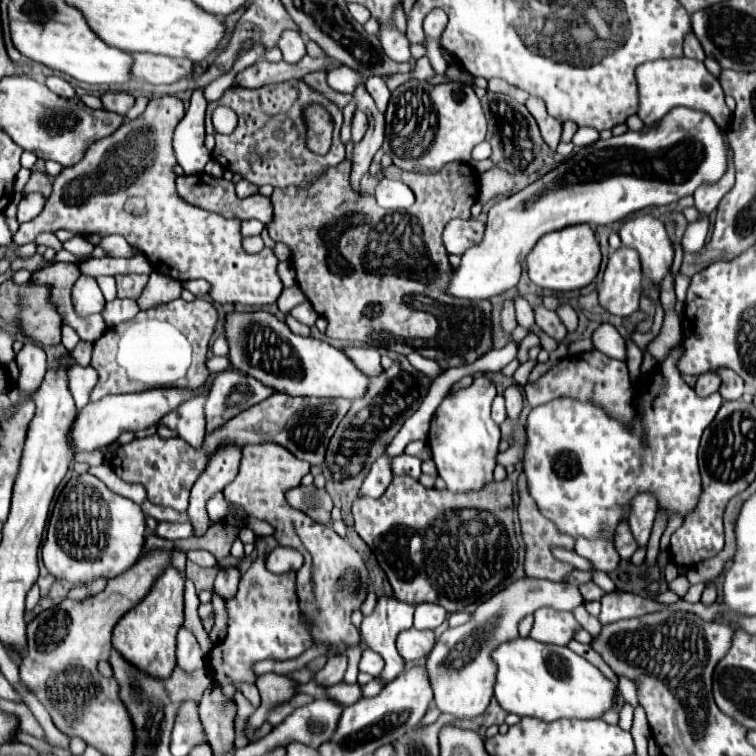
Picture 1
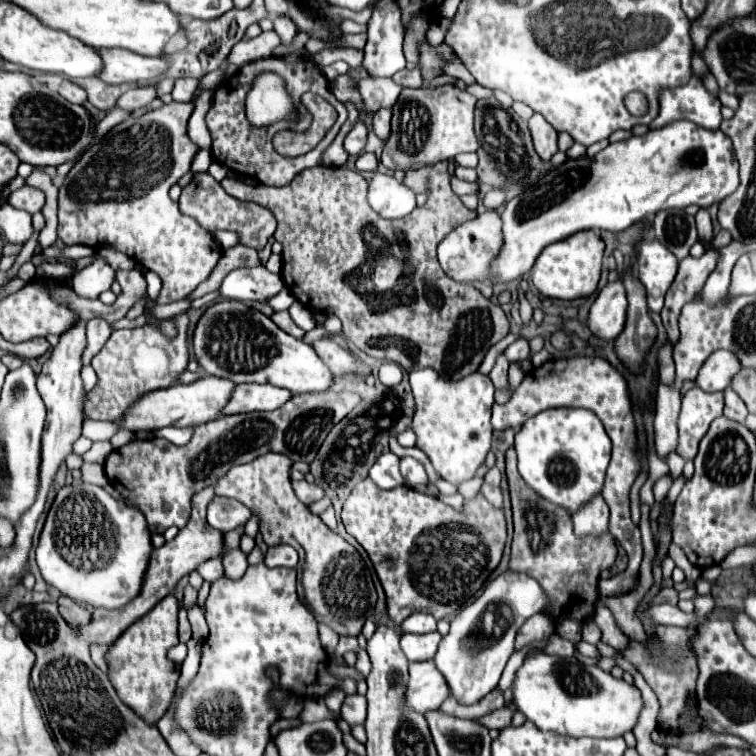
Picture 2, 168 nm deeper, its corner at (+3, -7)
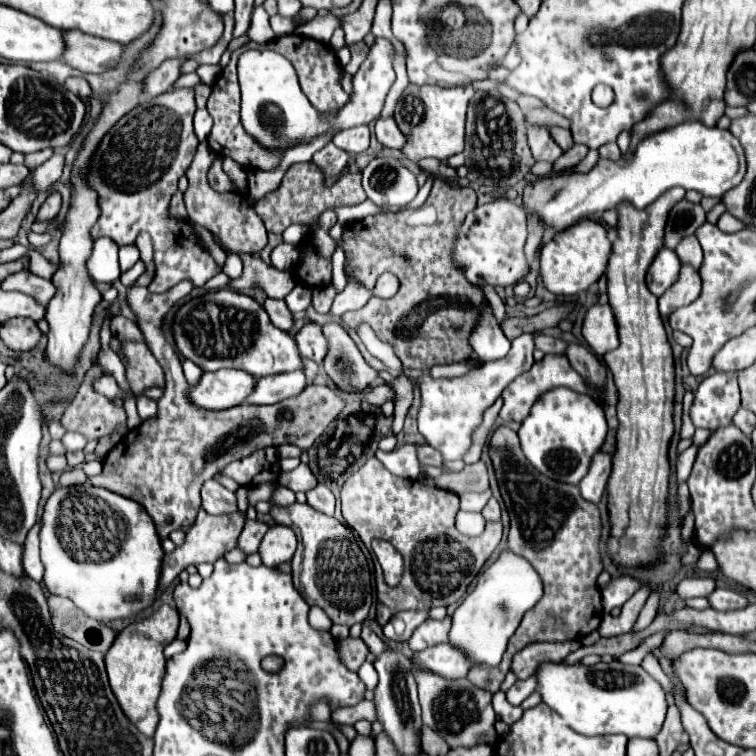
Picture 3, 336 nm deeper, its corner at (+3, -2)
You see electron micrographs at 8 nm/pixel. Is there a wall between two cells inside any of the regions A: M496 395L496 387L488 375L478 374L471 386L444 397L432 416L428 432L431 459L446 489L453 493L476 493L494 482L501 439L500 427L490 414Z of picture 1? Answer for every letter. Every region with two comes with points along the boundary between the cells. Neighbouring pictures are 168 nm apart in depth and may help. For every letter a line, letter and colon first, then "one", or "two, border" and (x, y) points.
A: one

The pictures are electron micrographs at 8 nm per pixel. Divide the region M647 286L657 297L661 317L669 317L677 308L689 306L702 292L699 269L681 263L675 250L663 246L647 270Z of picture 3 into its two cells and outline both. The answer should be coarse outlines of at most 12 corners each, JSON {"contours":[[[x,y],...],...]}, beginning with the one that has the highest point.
{"contours":[[[660,248],[647,270],[650,292],[664,295],[678,279],[675,250]],[[681,263],[676,282],[657,297],[661,317],[689,306],[702,292],[699,269]]]}

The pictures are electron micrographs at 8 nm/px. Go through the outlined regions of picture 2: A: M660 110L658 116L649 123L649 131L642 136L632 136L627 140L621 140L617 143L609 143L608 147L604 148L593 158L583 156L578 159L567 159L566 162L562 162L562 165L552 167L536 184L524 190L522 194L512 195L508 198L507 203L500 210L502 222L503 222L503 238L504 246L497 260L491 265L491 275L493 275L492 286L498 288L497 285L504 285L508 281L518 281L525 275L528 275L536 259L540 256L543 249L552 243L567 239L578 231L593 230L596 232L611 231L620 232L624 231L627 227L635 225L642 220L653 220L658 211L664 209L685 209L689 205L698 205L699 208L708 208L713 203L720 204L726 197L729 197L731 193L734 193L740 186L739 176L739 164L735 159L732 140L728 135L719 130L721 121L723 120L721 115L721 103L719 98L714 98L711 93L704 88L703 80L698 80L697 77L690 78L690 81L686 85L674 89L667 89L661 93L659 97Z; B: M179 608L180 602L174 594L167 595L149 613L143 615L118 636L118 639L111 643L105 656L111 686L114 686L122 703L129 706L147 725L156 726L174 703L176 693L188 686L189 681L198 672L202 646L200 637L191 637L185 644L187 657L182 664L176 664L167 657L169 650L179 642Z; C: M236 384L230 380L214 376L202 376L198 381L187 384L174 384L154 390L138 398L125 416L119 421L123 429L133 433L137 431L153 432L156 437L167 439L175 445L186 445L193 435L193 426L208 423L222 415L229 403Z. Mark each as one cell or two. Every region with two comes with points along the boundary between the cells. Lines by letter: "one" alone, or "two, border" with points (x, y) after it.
A: two, border (649, 130), (680, 119), (691, 120), (700, 126), (718, 130)
B: two, border (180, 665), (180, 674), (176, 681), (176, 688), (178, 690)
C: two, border (192, 426), (166, 425), (157, 428), (153, 432)

